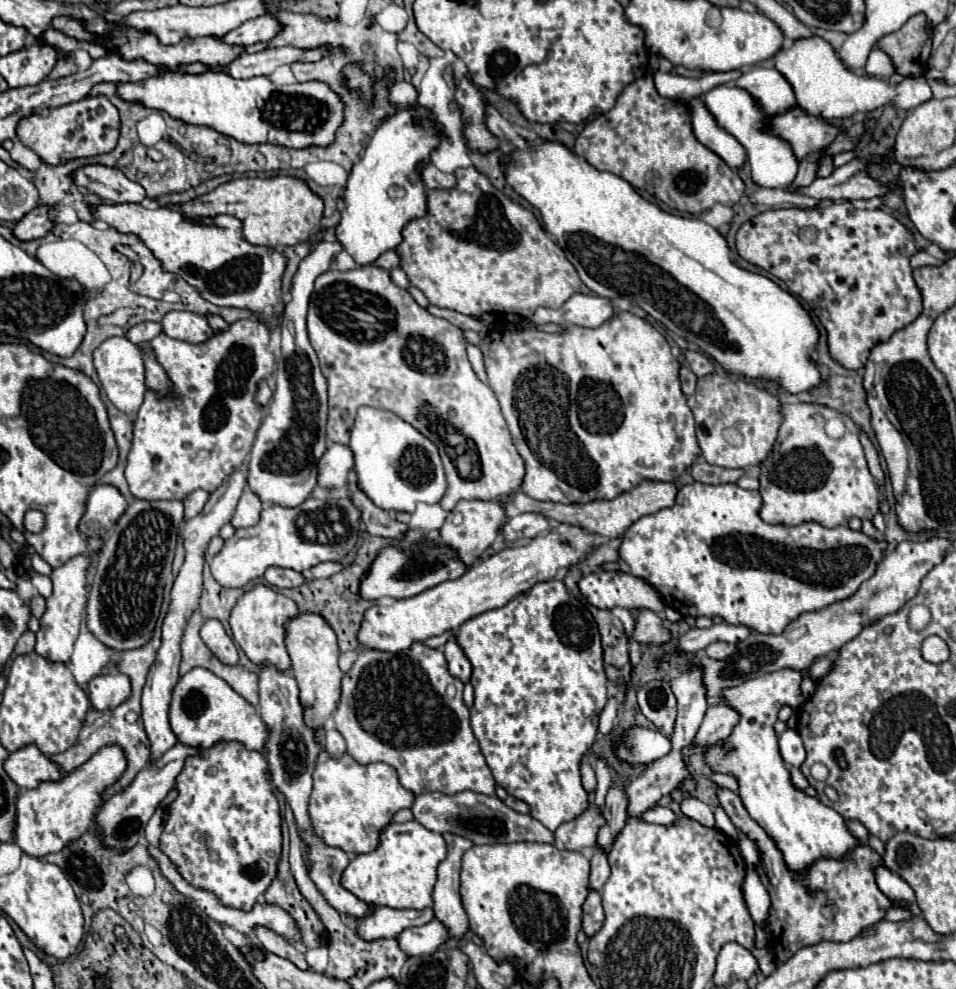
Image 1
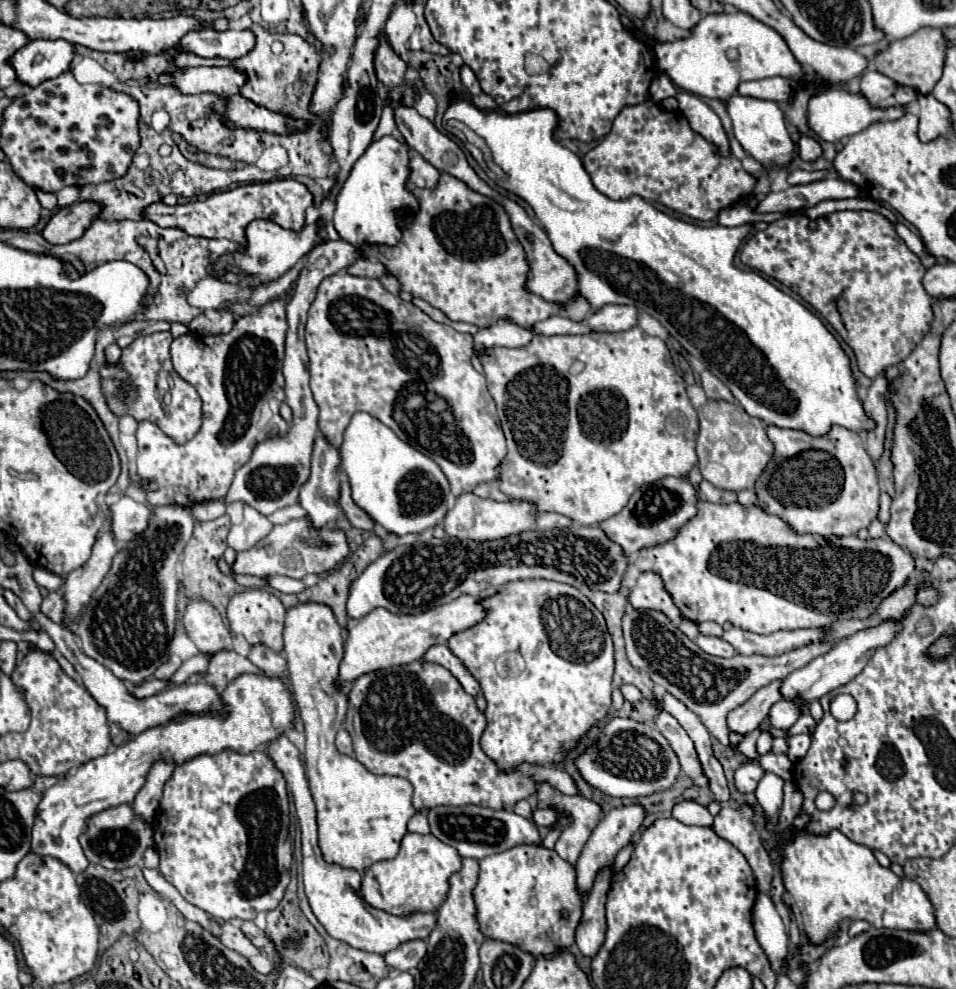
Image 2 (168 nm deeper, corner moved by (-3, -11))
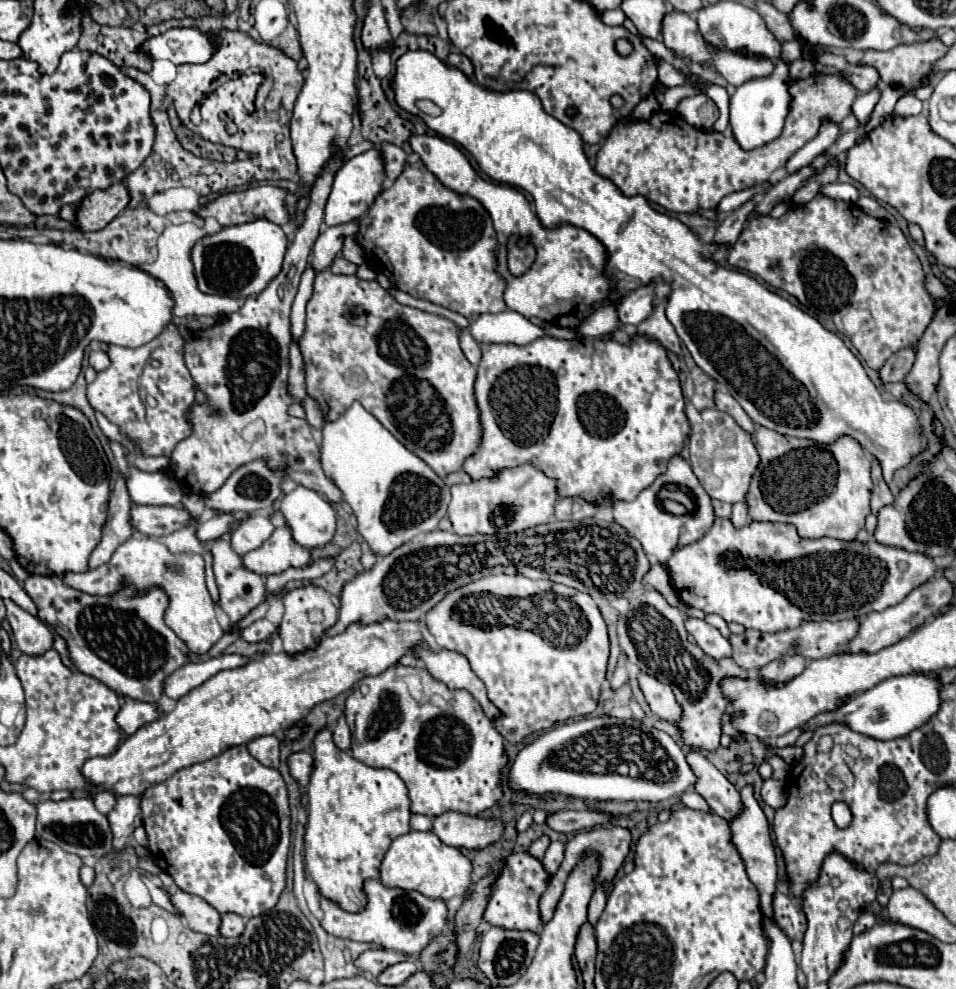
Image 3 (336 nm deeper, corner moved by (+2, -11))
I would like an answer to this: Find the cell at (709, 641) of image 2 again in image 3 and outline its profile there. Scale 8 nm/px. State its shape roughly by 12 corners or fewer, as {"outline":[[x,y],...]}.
{"outline":[[688,617],[688,633],[714,659],[732,655],[732,645],[704,619]]}

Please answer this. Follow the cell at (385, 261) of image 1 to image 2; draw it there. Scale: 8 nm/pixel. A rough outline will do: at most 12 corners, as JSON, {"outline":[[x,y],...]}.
{"outline":[[359,257],[353,267],[347,269],[359,277],[381,277],[387,273],[379,261]]}

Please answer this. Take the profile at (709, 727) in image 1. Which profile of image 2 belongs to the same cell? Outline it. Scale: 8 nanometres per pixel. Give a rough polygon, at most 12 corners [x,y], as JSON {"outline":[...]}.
{"outline":[[781,681],[729,711],[731,733],[751,733],[781,701]]}

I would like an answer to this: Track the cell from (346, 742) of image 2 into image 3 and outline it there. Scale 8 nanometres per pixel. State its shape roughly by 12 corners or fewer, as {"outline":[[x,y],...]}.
{"outline":[[344,717],[334,729],[334,743],[342,751],[350,749],[352,735]]}

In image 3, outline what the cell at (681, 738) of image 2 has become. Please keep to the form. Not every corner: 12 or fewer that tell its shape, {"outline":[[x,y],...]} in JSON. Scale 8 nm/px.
{"outline":[[700,753],[686,759],[696,793],[734,821],[744,809],[734,785]]}

